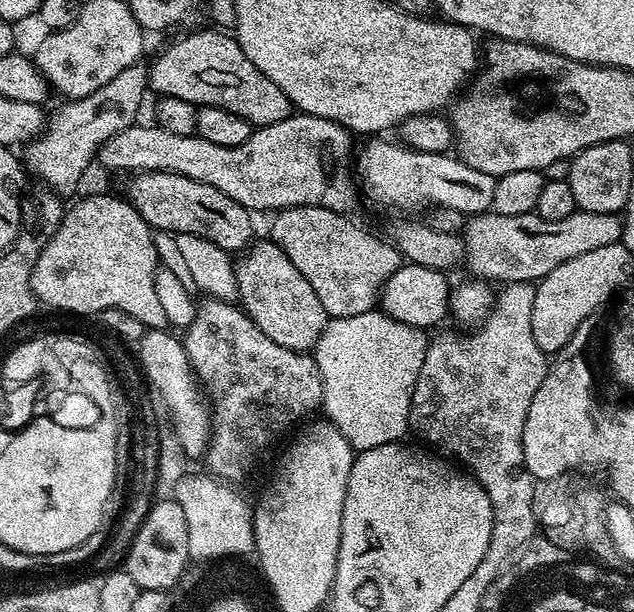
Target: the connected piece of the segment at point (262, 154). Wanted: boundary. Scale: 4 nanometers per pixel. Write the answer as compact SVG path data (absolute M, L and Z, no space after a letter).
M292 113L284 121L251 130L244 145L212 145L195 133L180 137L157 125L135 125L102 144L97 162L114 171L171 171L212 185L252 213L277 213L288 207L323 207L353 212L356 179L352 174L351 132L324 117Z

